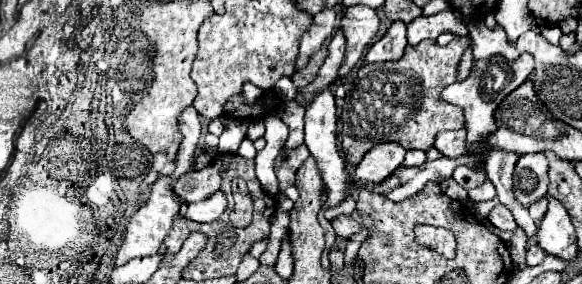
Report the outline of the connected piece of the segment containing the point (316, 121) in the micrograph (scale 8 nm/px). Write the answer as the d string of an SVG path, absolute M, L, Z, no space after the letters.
M322 91L314 97L314 101L306 107L306 117L304 117L304 137L306 137L306 147L310 149L312 157L316 157L318 171L324 179L326 185L326 207L338 207L342 201L346 201L346 163L338 151L338 117L336 117L336 105L334 105L334 93L332 91Z

